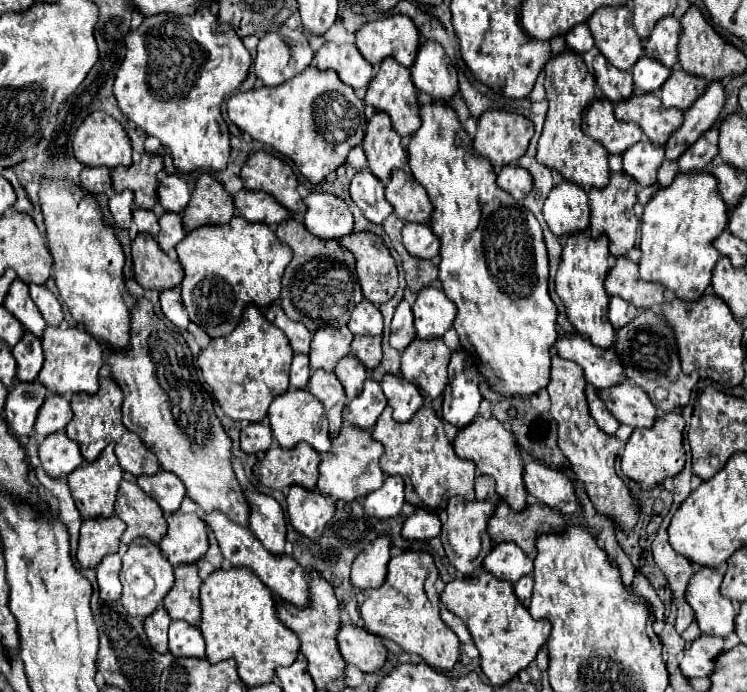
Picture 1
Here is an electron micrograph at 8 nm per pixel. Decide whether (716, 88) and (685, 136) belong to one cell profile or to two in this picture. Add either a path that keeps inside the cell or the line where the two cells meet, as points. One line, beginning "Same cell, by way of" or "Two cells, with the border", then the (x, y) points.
Same cell, by way of (699, 113), (685, 134)

